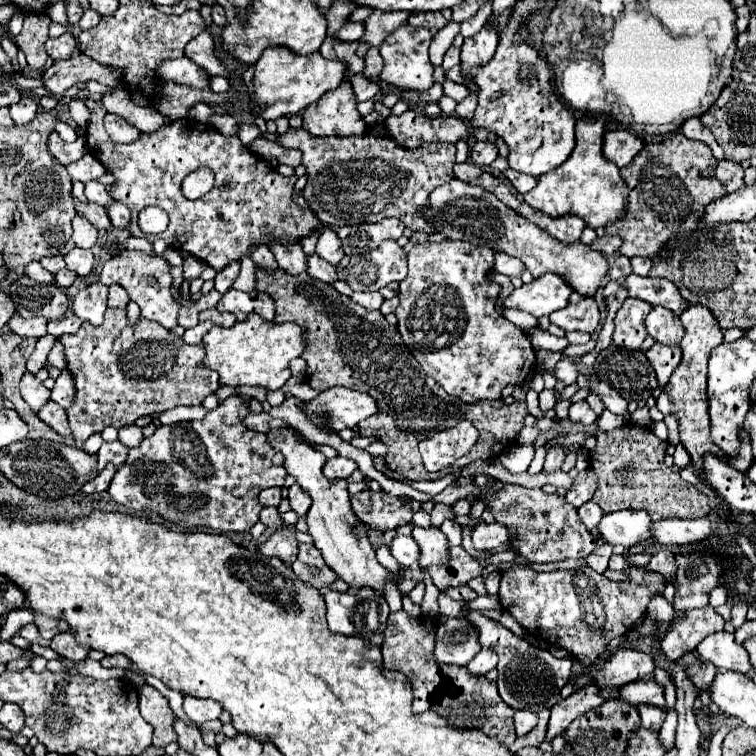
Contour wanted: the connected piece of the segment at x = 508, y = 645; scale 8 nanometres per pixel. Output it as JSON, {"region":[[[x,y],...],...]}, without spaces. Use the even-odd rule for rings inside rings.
{"region":[[[443,592],[438,597],[439,612],[444,617],[464,617],[470,621],[480,637],[480,645],[486,649],[496,651],[498,655],[498,691],[504,703],[514,709],[528,709],[528,711],[542,711],[554,705],[554,695],[570,681],[574,657],[554,657],[546,649],[536,649],[528,641],[516,637],[510,629],[502,627],[498,621],[488,619],[480,611],[466,611],[466,601],[454,601]]]}

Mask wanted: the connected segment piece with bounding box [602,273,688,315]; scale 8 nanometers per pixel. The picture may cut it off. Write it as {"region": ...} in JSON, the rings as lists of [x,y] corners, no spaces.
{"region":[[[628,275],[624,279],[624,283],[618,281],[608,281],[604,285],[602,296],[604,300],[610,295],[618,293],[626,289],[628,297],[638,297],[650,305],[662,305],[670,311],[674,311],[676,315],[680,315],[680,311],[686,309],[686,301],[680,297],[678,287],[674,287],[674,283],[670,279],[664,277],[640,277],[640,275]]]}

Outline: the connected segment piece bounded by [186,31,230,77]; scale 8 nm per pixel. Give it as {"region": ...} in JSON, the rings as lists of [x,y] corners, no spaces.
{"region":[[[202,31],[196,39],[192,39],[186,45],[186,57],[190,57],[194,63],[198,63],[200,67],[204,67],[210,75],[230,77],[228,69],[224,67],[224,63],[214,53],[214,41],[212,41],[212,37],[210,37],[208,31]]]}

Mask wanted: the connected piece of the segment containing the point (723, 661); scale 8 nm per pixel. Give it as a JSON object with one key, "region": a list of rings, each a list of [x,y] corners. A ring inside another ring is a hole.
{"region":[[[712,633],[696,645],[696,653],[704,663],[712,663],[718,669],[748,673],[752,669],[748,651],[734,641],[732,633]]]}

